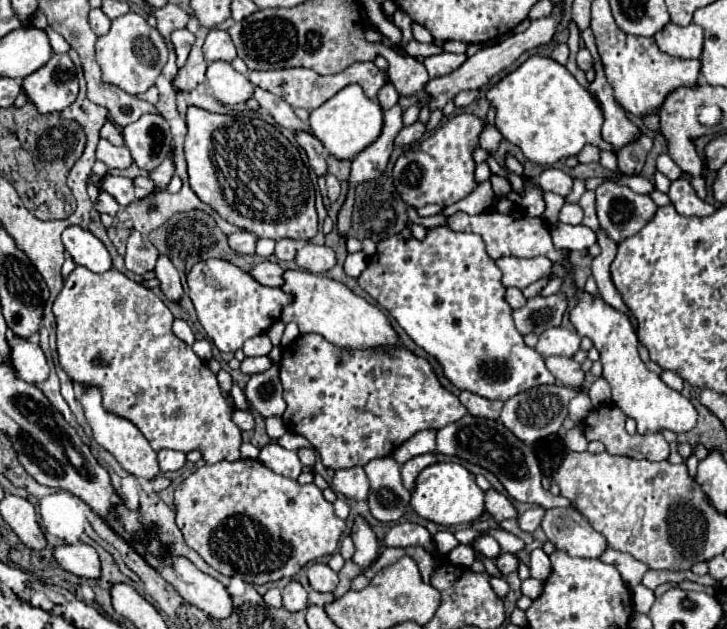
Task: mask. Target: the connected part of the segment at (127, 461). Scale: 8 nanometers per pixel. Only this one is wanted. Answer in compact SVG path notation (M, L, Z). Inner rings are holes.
M82 387L82 395L80 395L80 403L84 407L86 421L92 427L92 433L94 433L96 443L100 447L104 447L106 451L110 451L116 457L116 461L122 465L122 469L126 469L134 477L154 479L160 473L158 453L150 447L148 439L138 431L136 425L132 425L128 419L122 419L122 417L116 417L116 415L106 413L106 409L102 407L102 401L100 401L98 395L100 395L98 387Z

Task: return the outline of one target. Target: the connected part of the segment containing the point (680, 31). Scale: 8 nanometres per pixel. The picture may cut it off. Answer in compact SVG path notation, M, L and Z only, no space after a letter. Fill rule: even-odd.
M668 23L666 29L662 29L662 31L658 31L654 35L654 41L656 41L656 45L658 45L660 51L664 51L664 53L668 53L672 57L700 59L704 33L694 23L690 23L686 27Z

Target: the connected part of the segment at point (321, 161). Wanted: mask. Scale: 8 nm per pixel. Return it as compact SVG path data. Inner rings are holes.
M296 131L296 141L306 151L316 175L326 175L326 151L322 141L310 135L308 131Z

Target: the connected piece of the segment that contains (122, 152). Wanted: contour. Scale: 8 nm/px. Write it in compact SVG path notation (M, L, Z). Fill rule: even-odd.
M100 139L98 149L96 149L96 157L100 161L104 161L108 167L116 167L116 169L126 169L132 165L130 151L124 145L122 147L112 145L108 139Z

